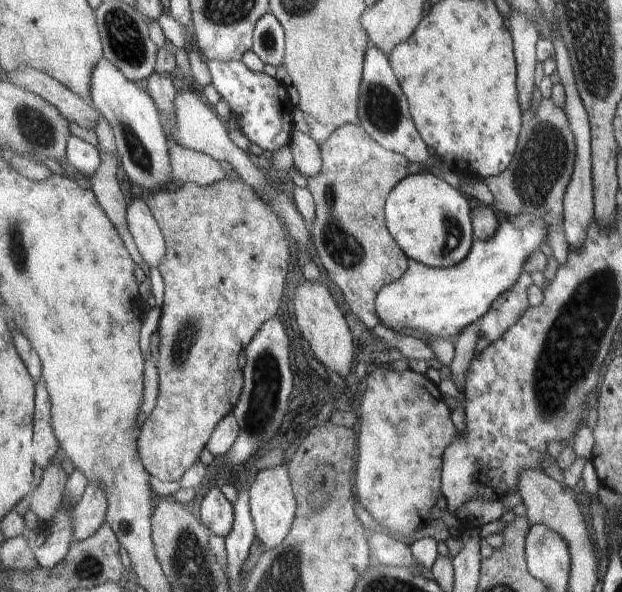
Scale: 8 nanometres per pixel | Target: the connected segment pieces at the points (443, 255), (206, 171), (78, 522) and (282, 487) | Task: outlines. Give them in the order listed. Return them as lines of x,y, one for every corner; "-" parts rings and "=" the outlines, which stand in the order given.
431,172
405,179
389,197
386,211
390,232
411,260
438,269
452,268
464,263
475,248
470,198
=
176,140
171,144
171,164
173,172
170,179
174,184
184,182
209,186
226,177
221,162
216,158
185,148
=
93,482
84,500
74,508
74,536
76,541
88,540
106,524
109,502
102,484
=
288,465
264,469
257,474
252,485
252,515
255,517
259,539
266,548
274,549
282,546
292,534
296,518
299,515
299,498
296,497
294,484

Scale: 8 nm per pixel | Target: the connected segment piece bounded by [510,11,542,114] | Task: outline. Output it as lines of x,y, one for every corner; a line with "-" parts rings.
512,12
511,30
515,37
515,51
519,64
519,93
523,111
529,113
533,103
534,68
537,62
537,48
542,38
534,24
523,13

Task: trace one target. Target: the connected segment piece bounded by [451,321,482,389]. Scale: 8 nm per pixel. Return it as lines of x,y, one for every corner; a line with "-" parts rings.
480,321
467,327
459,336
456,343
457,356
455,363
451,365
452,381
456,386
464,389
468,386
468,372
472,362
476,360
480,353
478,351
478,342
480,342
480,332
482,324

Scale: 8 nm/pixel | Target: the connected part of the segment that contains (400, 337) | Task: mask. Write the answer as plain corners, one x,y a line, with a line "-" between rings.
381,322
375,324
374,332
378,337
387,342
391,348
396,348
402,352
403,358
407,360
424,360
430,362
436,358
436,352
424,337
419,337
414,333
398,331
388,328

